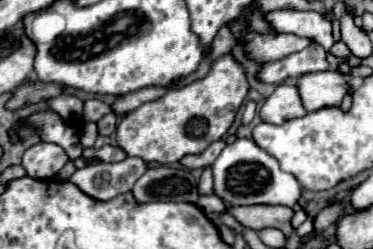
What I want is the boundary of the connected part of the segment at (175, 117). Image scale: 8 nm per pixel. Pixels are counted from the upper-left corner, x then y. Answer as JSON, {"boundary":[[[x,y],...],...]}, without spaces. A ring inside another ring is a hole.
{"boundary":[[[224,54],[212,62],[212,68],[204,78],[182,88],[168,86],[168,92],[162,98],[128,112],[118,124],[118,148],[122,148],[126,156],[142,158],[146,164],[174,164],[188,154],[202,154],[232,126],[248,88],[250,84],[244,66],[236,62],[232,54]]]}

